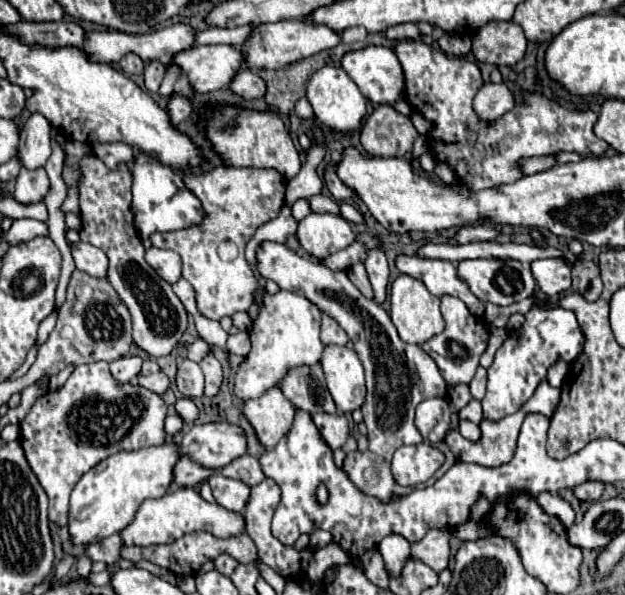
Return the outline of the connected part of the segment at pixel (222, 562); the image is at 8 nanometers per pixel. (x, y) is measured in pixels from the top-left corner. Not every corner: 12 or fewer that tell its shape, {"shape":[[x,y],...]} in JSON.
{"shape":[[229,555],[213,561],[215,571],[229,577],[237,567],[237,561]]}

